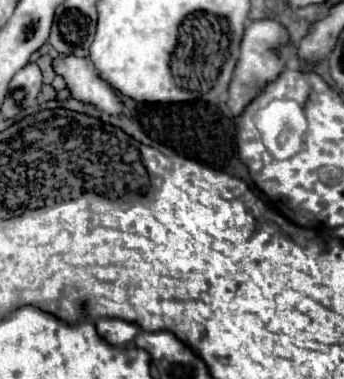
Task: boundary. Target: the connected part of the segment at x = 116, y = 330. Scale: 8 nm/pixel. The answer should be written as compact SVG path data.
M110 317L96 319L96 327L98 327L98 333L108 343L118 345L118 347L130 343L140 329L136 323L130 323L130 321L124 321L124 319L110 319Z

